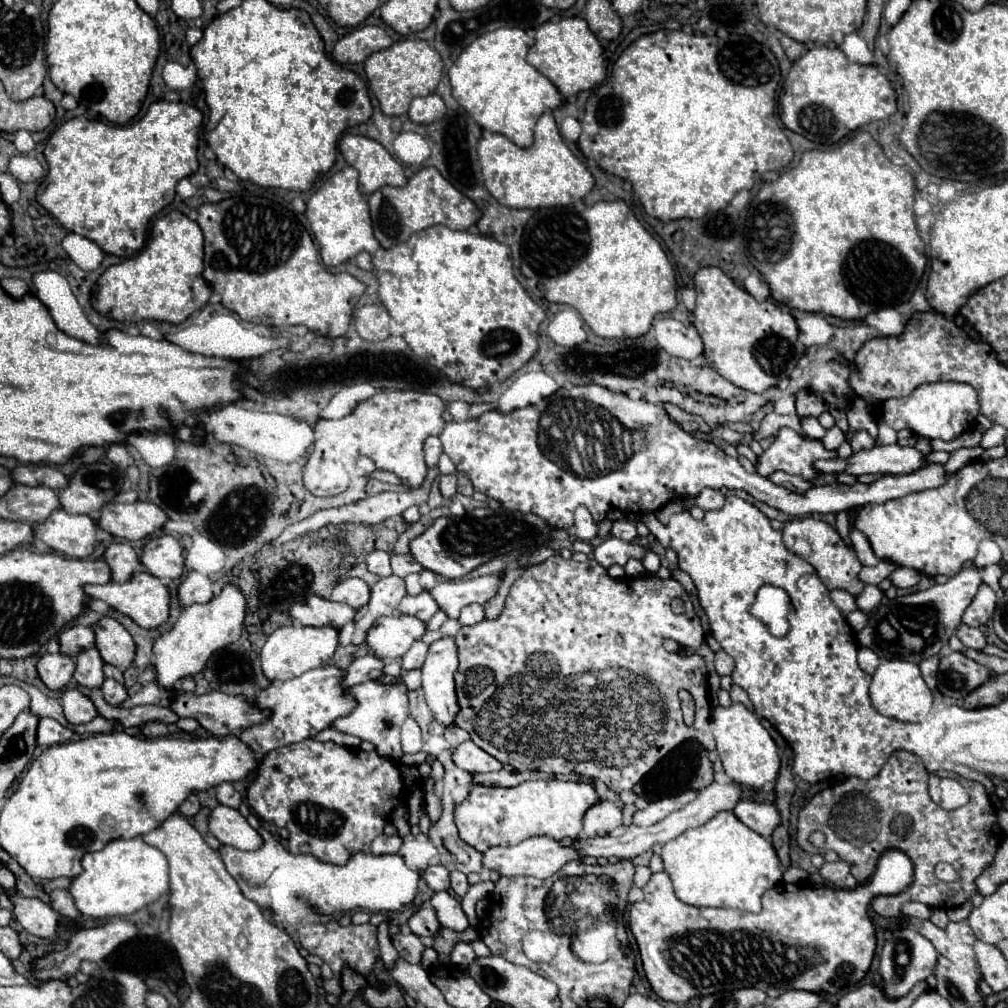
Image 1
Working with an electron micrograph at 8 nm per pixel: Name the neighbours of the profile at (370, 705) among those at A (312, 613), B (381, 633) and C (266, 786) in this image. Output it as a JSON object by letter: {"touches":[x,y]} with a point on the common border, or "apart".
{"A":"apart","B":"apart","C":{"touches":[386,758]}}

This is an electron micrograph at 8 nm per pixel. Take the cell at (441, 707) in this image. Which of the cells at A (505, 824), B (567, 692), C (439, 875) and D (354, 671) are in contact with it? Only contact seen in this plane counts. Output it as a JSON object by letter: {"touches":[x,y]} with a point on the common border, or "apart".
{"A":"apart","B":{"touches":[459,709]},"C":"apart","D":"apart"}

